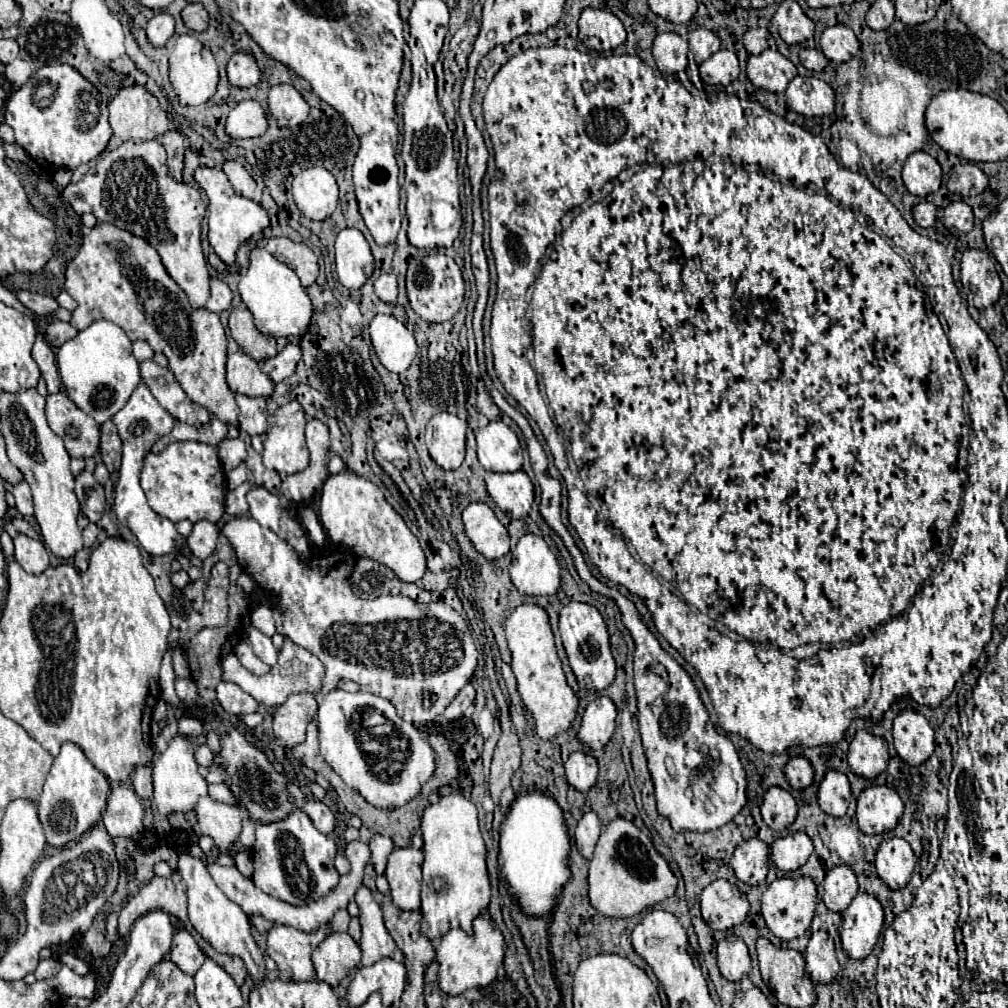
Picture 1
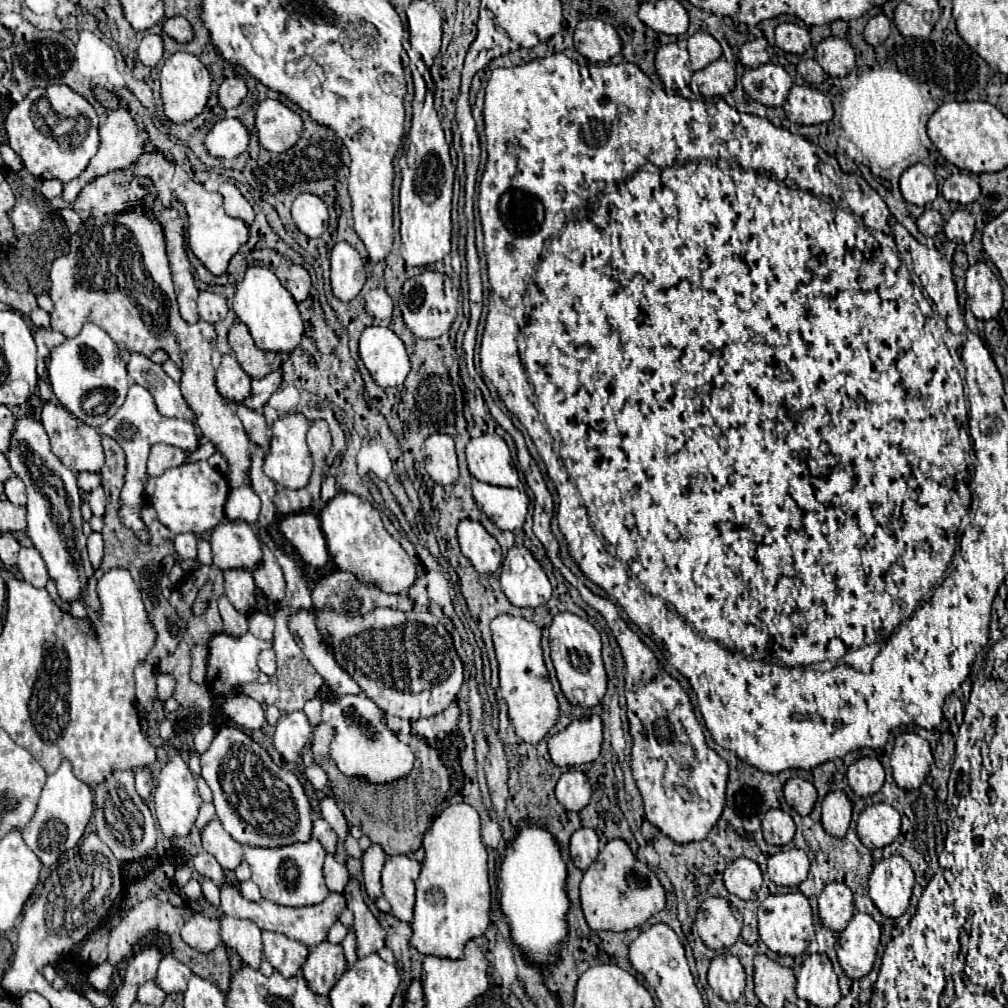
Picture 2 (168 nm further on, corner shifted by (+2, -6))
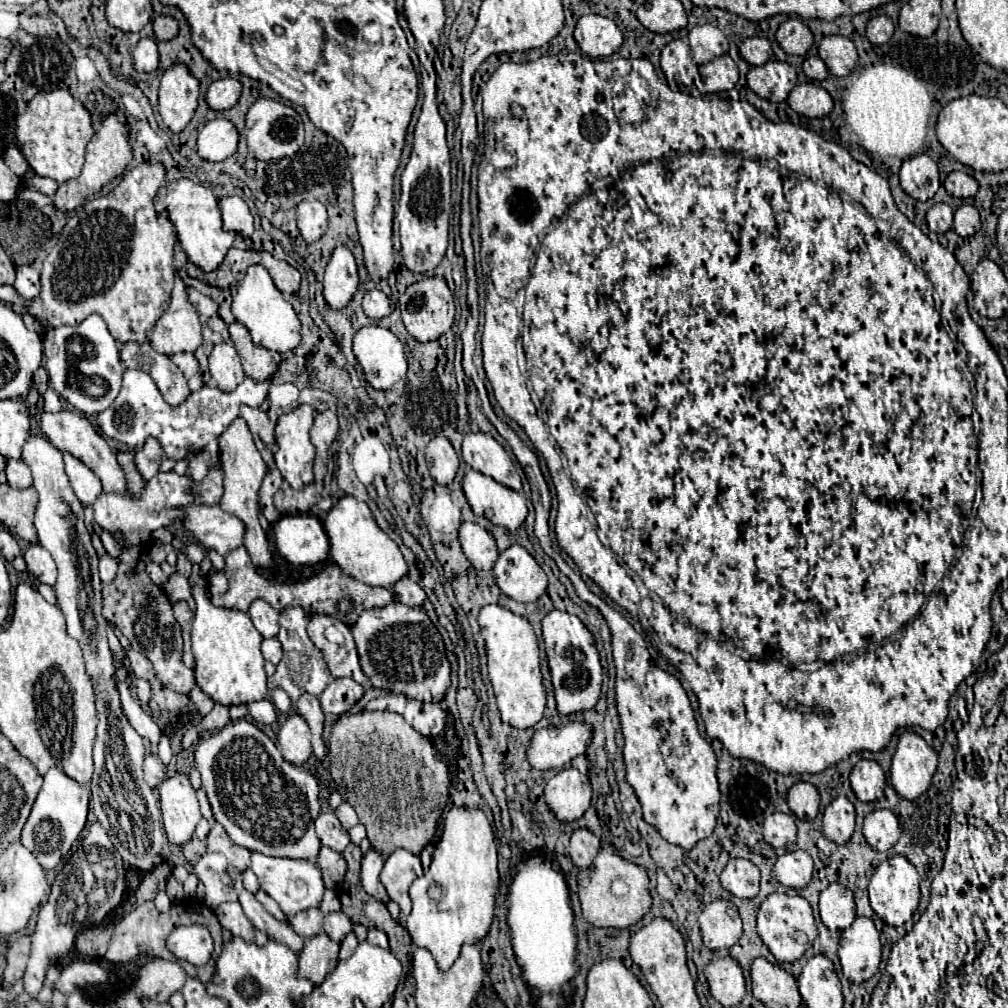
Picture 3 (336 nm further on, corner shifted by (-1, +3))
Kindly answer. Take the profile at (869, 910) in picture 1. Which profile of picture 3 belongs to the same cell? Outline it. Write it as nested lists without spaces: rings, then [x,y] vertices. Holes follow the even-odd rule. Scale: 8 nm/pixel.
[[[856,917],[856,921],[842,931],[838,957],[844,977],[860,985],[868,981],[880,967],[880,935],[868,917]]]

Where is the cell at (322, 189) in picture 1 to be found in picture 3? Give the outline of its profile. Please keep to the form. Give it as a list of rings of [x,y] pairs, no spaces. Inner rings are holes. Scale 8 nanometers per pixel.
[[[302,201],[298,207],[298,231],[306,243],[318,241],[328,227],[326,207],[320,201]]]

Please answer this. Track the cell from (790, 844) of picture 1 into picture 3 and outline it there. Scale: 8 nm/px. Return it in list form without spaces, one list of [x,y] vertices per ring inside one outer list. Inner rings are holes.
[[[802,849],[788,851],[778,857],[772,873],[784,887],[804,889],[812,879],[812,857]]]

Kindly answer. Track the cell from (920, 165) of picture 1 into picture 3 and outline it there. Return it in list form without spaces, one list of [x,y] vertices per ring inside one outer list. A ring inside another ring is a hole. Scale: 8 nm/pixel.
[[[916,155],[902,163],[900,185],[916,201],[928,201],[940,187],[938,165],[928,155]]]

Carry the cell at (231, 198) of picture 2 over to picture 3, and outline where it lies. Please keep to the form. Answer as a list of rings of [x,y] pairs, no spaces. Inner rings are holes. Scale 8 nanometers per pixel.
[[[226,197],[220,201],[220,211],[222,211],[224,231],[232,231],[232,233],[240,235],[242,239],[248,239],[252,235],[252,231],[254,231],[252,215],[250,215],[244,199]]]

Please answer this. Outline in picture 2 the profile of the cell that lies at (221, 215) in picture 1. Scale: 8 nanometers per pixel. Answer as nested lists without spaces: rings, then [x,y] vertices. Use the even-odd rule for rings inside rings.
[[[189,180],[175,190],[175,198],[185,204],[189,216],[189,246],[193,254],[211,270],[211,274],[219,276],[227,270],[229,260],[237,254],[241,244],[249,240],[249,226],[241,222],[241,218],[233,218],[225,214],[223,198],[219,192],[207,192],[203,184]]]

